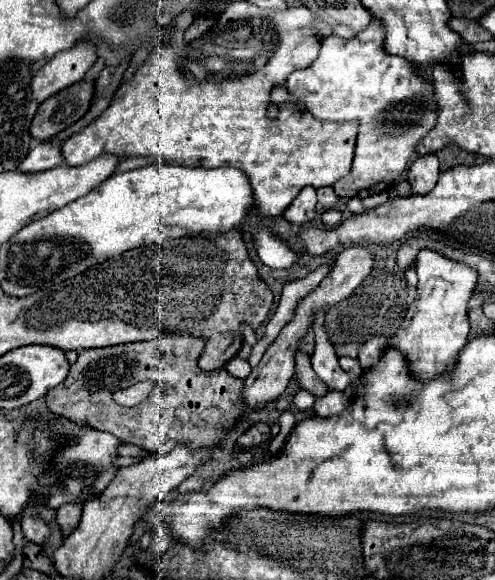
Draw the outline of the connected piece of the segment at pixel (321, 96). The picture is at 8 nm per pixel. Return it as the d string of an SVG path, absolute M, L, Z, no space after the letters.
M372 18L370 26L352 40L340 36L330 36L322 40L318 58L306 70L294 72L288 78L288 92L294 102L302 102L316 118L334 120L334 122L360 122L360 134L356 140L356 154L352 170L334 184L334 192L340 198L368 198L388 190L398 176L408 168L414 146L436 126L438 122L438 104L434 100L434 86L430 80L416 74L416 66L400 56L390 56L382 48L384 26L380 20Z

